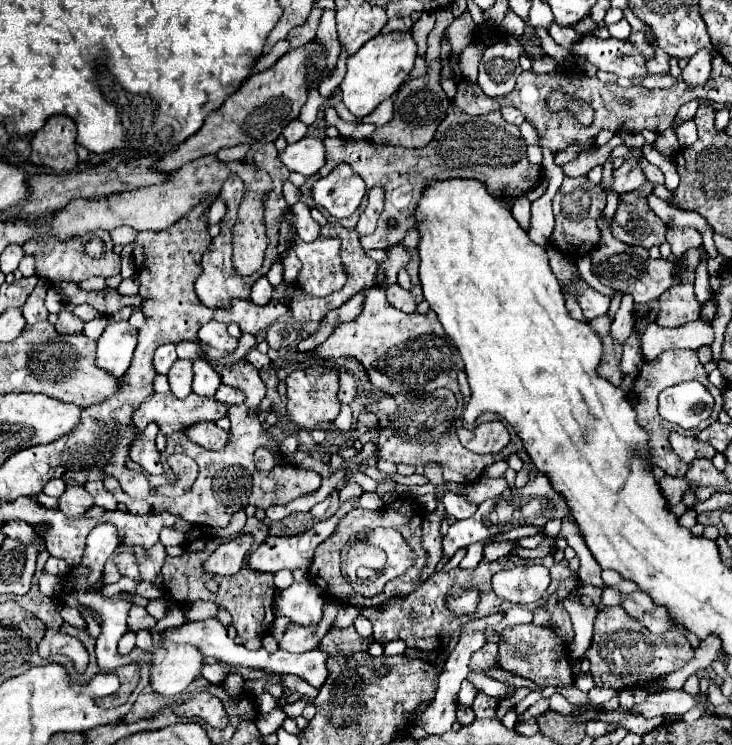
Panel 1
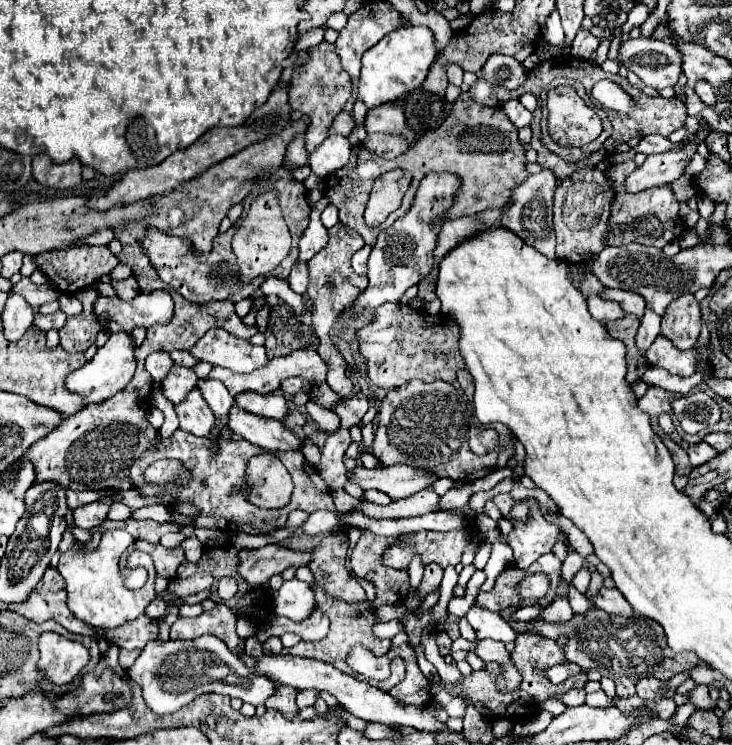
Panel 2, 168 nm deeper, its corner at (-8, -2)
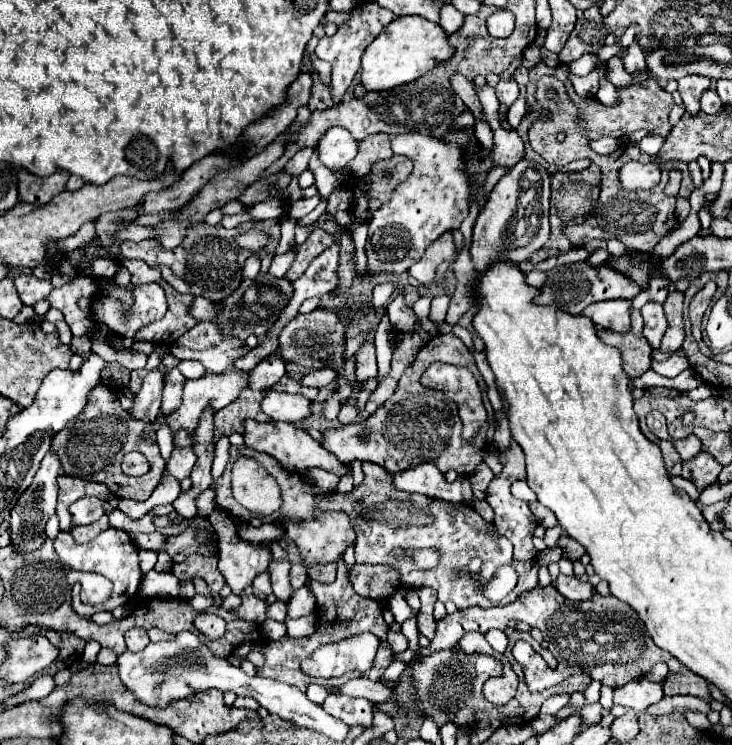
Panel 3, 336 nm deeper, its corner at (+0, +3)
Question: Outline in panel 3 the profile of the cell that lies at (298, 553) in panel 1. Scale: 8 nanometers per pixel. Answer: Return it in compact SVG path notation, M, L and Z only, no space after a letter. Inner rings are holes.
M214 505L214 511L208 515L208 521L220 537L220 573L224 575L224 581L232 589L232 593L240 597L244 589L252 585L254 577L260 571L268 569L272 553L264 545L240 541L232 519L226 517L218 505Z

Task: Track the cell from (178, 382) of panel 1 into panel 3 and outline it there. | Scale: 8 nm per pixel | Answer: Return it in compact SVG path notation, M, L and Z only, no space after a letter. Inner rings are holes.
M152 371L144 377L140 391L134 393L132 409L128 411L136 421L154 421L160 413L160 395L164 387L164 375L160 371Z

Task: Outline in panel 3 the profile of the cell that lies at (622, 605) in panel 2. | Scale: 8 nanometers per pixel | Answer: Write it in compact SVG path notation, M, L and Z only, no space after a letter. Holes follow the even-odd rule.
M558 575L556 583L552 583L560 595L564 595L570 601L584 601L594 595L594 587L590 583L580 581L578 577L566 577Z

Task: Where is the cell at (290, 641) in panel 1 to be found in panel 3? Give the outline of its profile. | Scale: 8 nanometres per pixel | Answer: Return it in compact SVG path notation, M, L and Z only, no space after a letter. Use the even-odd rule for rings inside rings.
M300 587L300 589L294 591L294 595L290 597L288 617L298 619L298 617L304 617L304 615L314 613L314 609L316 609L316 597L314 597L314 593L312 593L308 587Z

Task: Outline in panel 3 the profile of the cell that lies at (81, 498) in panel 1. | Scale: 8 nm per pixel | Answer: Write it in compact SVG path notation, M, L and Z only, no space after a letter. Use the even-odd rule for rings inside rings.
M82 497L70 507L74 525L90 525L104 515L104 501L98 497Z

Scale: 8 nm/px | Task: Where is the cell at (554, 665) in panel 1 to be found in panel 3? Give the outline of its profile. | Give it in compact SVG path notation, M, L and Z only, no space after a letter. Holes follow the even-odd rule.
M512 631L508 635L510 643L508 643L504 655L510 661L514 671L519 675L518 693L506 705L492 705L490 701L484 699L482 685L494 675L494 665L492 665L494 659L490 655L480 655L480 653L478 655L476 653L466 655L460 647L454 647L454 649L448 649L448 651L438 651L438 653L432 653L428 657L422 657L422 659L414 661L414 665L412 665L412 679L414 679L414 691L416 691L416 711L420 711L424 717L432 717L438 727L442 727L442 725L446 725L450 721L456 727L466 727L468 725L470 729L486 729L486 727L498 729L502 725L526 725L528 721L532 721L540 713L542 701L548 699L550 695L584 691L590 685L592 679L588 675L580 673L580 675L572 675L572 677L564 679L562 683L558 683L558 685L554 685L550 689L544 689L540 693L530 693L524 680L522 667L512 655L512 645L518 639L528 641L534 647L534 651L544 657L548 667L556 669L554 655L548 649L542 649L540 643L536 643L532 639L532 635L522 633L522 631Z

